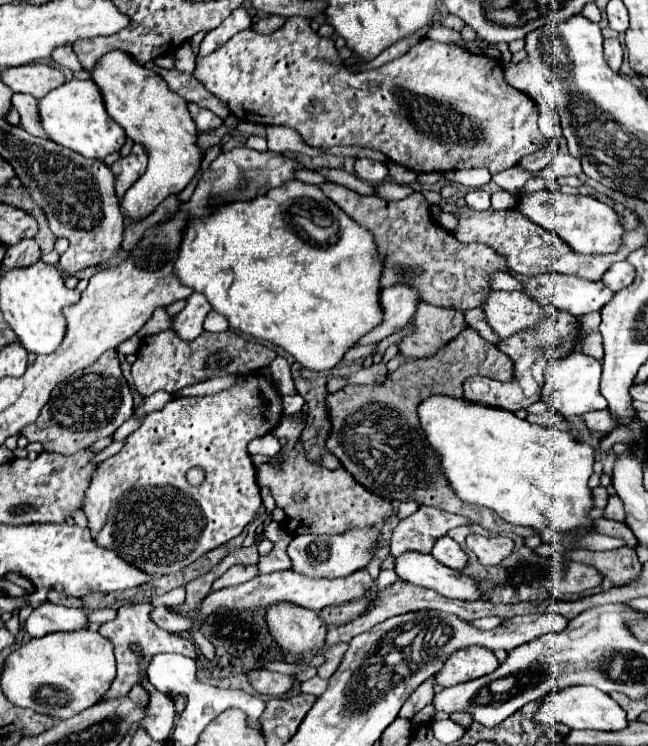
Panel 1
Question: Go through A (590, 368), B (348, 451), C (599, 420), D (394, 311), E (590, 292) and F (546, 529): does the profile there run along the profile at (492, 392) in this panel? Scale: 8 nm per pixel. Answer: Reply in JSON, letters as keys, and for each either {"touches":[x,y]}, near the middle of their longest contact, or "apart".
{"A":{"touches":[563,357]},"B":{"touches":[490,377]},"C":"apart","D":"apart","E":{"touches":[568,312]},"F":{"touches":[488,406]}}

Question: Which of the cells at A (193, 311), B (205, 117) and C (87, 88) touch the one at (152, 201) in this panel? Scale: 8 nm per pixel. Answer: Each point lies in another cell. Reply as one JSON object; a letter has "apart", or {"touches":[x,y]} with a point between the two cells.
{"A":"apart","B":{"touches":[192,118]},"C":{"touches":[106,109]}}

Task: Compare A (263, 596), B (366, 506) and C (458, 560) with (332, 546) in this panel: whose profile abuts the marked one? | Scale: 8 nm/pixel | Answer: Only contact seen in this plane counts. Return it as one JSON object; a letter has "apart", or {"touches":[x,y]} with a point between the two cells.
{"A":{"touches":[326,577]},"B":{"touches":[336,533]},"C":"apart"}

